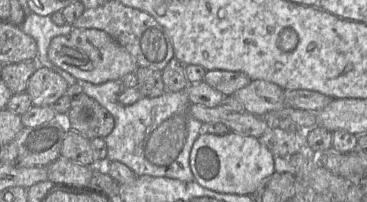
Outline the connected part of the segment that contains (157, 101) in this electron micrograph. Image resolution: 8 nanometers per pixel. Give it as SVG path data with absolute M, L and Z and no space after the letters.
M79 80L85 94L94 98L105 107L114 117L115 126L112 132L105 137L107 144L107 161L118 161L128 166L137 176L148 175L152 177L167 177L178 179L183 182L194 181L190 169L190 152L195 140L203 132L203 123L195 119L190 111L190 101L185 91L165 91L162 95L154 98L143 97L131 105L123 105L118 96L122 91L120 80L109 80L101 84L93 84Z

